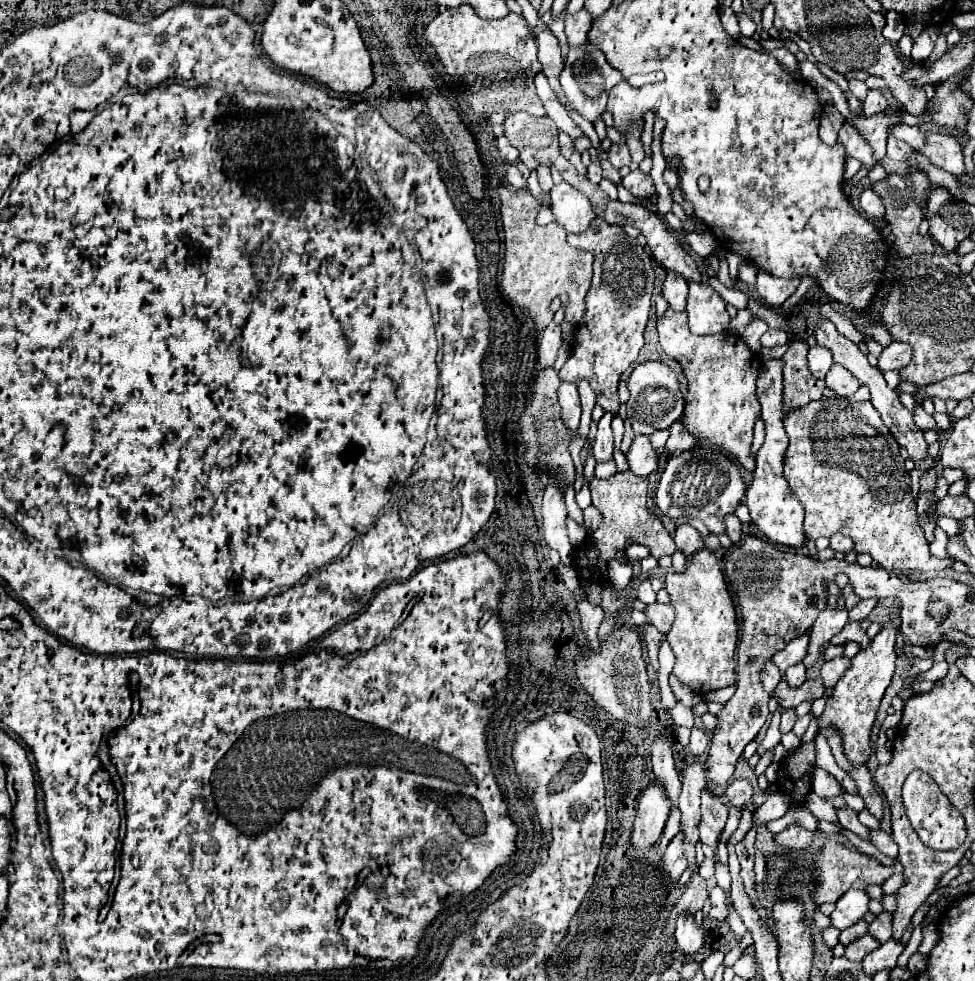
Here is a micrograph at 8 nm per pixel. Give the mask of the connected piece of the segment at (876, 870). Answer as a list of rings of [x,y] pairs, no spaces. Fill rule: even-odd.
[[[826,838],[826,848],[822,852],[814,854],[814,864],[816,864],[816,874],[820,878],[818,892],[816,892],[818,906],[822,906],[826,902],[836,902],[850,888],[866,888],[870,884],[882,886],[886,882],[886,878],[890,878],[894,874],[892,868],[878,864],[876,858],[860,854],[856,850],[848,850],[842,844],[838,844],[834,838]]]

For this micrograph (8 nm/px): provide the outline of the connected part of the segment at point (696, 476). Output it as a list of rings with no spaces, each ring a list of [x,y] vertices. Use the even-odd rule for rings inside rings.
[[[694,446],[694,450],[670,456],[656,490],[656,504],[660,512],[672,520],[680,516],[698,518],[710,532],[722,534],[726,530],[724,516],[736,512],[744,494],[746,480],[736,462],[726,458],[720,450],[710,450],[710,446]]]

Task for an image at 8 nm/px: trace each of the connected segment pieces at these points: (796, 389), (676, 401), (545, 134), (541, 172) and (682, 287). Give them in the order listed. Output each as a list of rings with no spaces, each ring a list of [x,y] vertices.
[[[794,340],[788,344],[784,362],[784,410],[790,412],[798,406],[806,406],[812,400],[820,400],[824,392],[824,380],[818,380],[808,370],[806,360],[808,344]]]
[[[660,360],[644,362],[644,364],[636,366],[628,378],[628,388],[630,388],[630,400],[626,402],[628,420],[630,420],[636,434],[652,434],[656,430],[666,430],[684,412],[686,398],[680,388],[678,376],[670,366],[666,366]]]
[[[516,112],[508,116],[504,128],[504,134],[520,150],[520,160],[528,170],[534,170],[538,164],[556,164],[562,174],[572,167],[560,152],[558,128],[548,116],[536,118],[528,112]]]
[[[540,166],[538,168],[538,180],[540,180],[540,186],[542,186],[542,192],[546,192],[550,196],[550,190],[552,190],[552,176],[550,176],[550,170],[546,166]]]
[[[668,272],[662,292],[664,292],[668,304],[676,312],[682,312],[686,308],[686,296],[688,296],[688,282],[686,282],[686,278],[682,278],[680,274]]]

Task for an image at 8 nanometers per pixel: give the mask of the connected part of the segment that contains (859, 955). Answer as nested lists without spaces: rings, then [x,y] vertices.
[[[866,934],[866,936],[858,938],[856,942],[848,944],[848,946],[846,946],[846,954],[844,954],[844,956],[846,956],[848,960],[852,960],[852,962],[860,962],[868,952],[876,950],[878,946],[880,946],[880,942],[878,942],[874,936]]]

